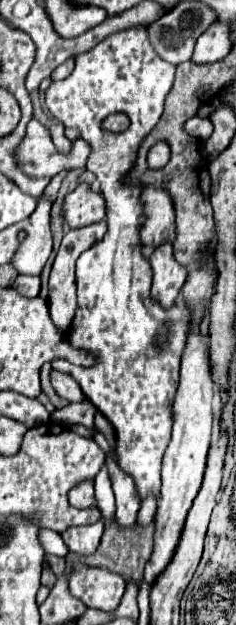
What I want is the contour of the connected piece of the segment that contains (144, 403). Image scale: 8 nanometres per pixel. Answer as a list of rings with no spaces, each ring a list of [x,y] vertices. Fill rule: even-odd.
[[[136,27],[136,29],[126,29],[120,33],[108,35],[94,49],[78,55],[74,71],[62,81],[52,81],[52,85],[46,91],[46,107],[50,115],[58,119],[64,127],[78,129],[82,139],[86,139],[92,145],[92,155],[86,163],[86,169],[92,171],[100,181],[102,195],[106,199],[106,217],[108,217],[108,233],[104,235],[104,239],[78,257],[78,263],[76,263],[78,309],[68,329],[70,345],[76,349],[88,351],[94,357],[94,365],[78,367],[66,359],[56,359],[52,367],[56,371],[72,375],[80,385],[84,397],[112,423],[116,433],[118,467],[134,479],[140,499],[154,495],[156,501],[160,499],[160,485],[162,485],[160,461],[170,441],[170,411],[172,411],[172,401],[178,387],[180,353],[186,341],[190,313],[186,311],[182,297],[178,297],[176,305],[170,309],[162,309],[150,297],[152,269],[148,259],[140,251],[140,237],[138,237],[138,229],[144,221],[142,205],[138,201],[140,189],[124,187],[120,185],[120,179],[134,165],[138,143],[148,135],[148,131],[158,123],[162,115],[164,97],[168,95],[174,81],[174,69],[176,69],[174,65],[162,61],[154,53],[146,35],[146,27]],[[112,113],[126,113],[132,121],[130,129],[122,133],[112,133],[102,129],[102,121]]]

